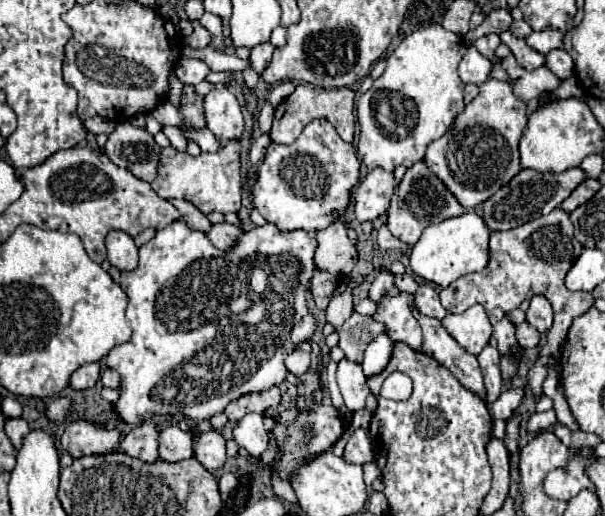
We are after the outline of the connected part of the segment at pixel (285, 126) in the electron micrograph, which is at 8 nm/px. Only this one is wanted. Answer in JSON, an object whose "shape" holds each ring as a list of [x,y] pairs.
{"shape":[[[298,84],[296,90],[282,100],[282,104],[276,108],[274,124],[270,130],[270,140],[276,144],[292,144],[304,126],[314,118],[326,118],[340,134],[342,140],[352,142],[354,140],[354,90],[352,88],[314,88],[308,84]]]}

